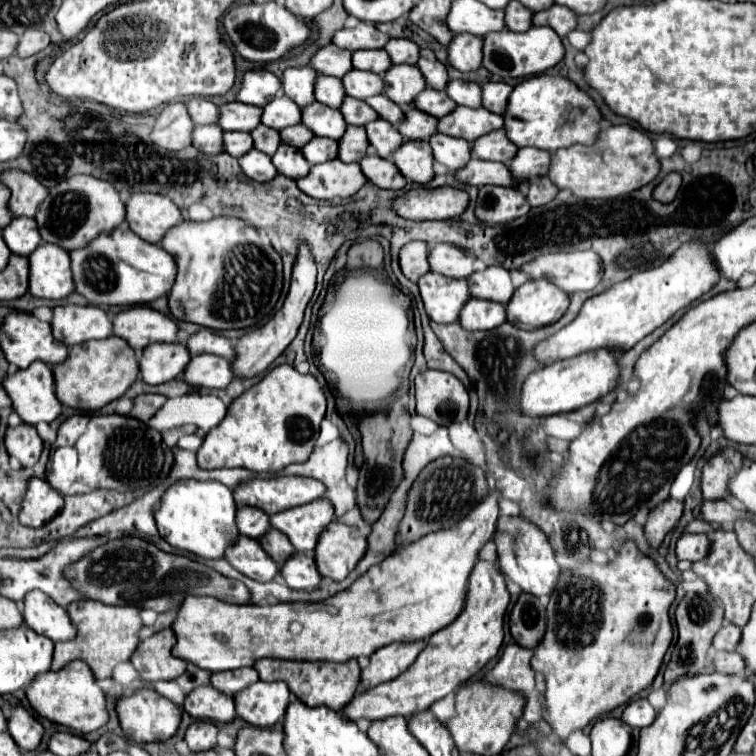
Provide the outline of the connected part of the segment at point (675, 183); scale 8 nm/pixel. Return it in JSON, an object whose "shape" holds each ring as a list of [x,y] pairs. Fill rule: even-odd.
{"shape":[[[670,173],[656,189],[654,189],[654,199],[660,203],[672,203],[676,193],[680,189],[680,175],[678,173]]]}

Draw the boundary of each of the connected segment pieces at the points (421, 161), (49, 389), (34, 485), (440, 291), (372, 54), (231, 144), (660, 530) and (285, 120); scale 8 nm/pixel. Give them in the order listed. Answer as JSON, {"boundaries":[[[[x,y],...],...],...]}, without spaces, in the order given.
{"boundaries":[[[[406,141],[392,155],[392,161],[408,181],[426,185],[434,179],[434,157],[428,141]]],[[[32,363],[30,367],[26,367],[26,371],[18,369],[14,375],[6,375],[2,379],[2,385],[4,385],[8,397],[12,399],[12,409],[28,425],[36,425],[40,421],[50,423],[62,411],[62,405],[60,405],[60,401],[56,399],[56,393],[54,393],[54,375],[52,375],[50,365],[46,365],[46,363]]],[[[30,477],[26,495],[22,499],[22,507],[18,511],[18,519],[22,525],[42,527],[46,525],[58,511],[62,511],[64,499],[54,491],[44,479]]],[[[432,271],[422,275],[422,279],[418,279],[418,289],[420,289],[420,297],[422,297],[428,317],[436,323],[454,323],[460,315],[462,305],[470,299],[470,291],[468,291],[464,279],[450,279],[450,277],[432,273]]],[[[384,49],[354,51],[352,63],[354,63],[354,69],[372,71],[372,73],[378,73],[378,75],[384,75],[392,67],[392,59],[390,59],[390,55],[386,55]]],[[[240,131],[224,133],[224,151],[230,153],[232,157],[242,157],[252,147],[254,147],[254,141],[250,139],[250,133],[240,133]]],[[[666,499],[666,501],[658,503],[658,507],[654,507],[650,511],[650,517],[646,521],[646,537],[648,537],[648,541],[654,547],[660,547],[662,545],[662,539],[666,537],[666,533],[682,517],[682,509],[684,509],[684,501]]],[[[286,95],[274,97],[266,107],[262,115],[262,123],[280,131],[290,125],[298,125],[302,121],[302,109],[292,101],[286,99]]]]}

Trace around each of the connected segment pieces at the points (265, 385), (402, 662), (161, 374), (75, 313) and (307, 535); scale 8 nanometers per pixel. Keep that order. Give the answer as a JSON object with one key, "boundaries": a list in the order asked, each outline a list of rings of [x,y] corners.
{"boundaries":[[[[284,363],[274,367],[266,377],[244,391],[238,399],[234,399],[226,411],[226,417],[208,431],[200,449],[198,449],[198,465],[204,469],[220,469],[220,467],[244,467],[254,473],[278,473],[290,463],[304,463],[316,443],[316,435],[320,431],[320,421],[326,413],[326,397],[314,375],[302,375],[292,365]]],[[[426,641],[390,643],[386,647],[378,649],[370,657],[370,665],[362,671],[362,683],[358,687],[358,693],[404,673],[416,661],[416,657],[424,649],[424,645],[426,645]]],[[[150,343],[140,359],[140,373],[148,385],[160,385],[182,375],[190,361],[186,345],[180,343]]],[[[56,305],[52,333],[68,347],[112,335],[112,317],[96,305]]],[[[316,499],[302,507],[290,507],[278,515],[270,515],[270,525],[282,531],[296,551],[312,551],[318,535],[334,519],[334,507],[328,499]]]]}

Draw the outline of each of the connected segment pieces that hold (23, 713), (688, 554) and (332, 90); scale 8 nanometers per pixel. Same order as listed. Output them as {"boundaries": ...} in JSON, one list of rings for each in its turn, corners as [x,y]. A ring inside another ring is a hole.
{"boundaries":[[[[14,707],[8,717],[8,731],[16,745],[24,751],[34,751],[44,735],[44,727],[24,707]]],[[[684,533],[676,545],[678,559],[698,561],[710,551],[710,537],[704,533]]],[[[320,75],[316,81],[316,101],[328,105],[328,107],[340,107],[342,99],[346,97],[346,93],[342,91],[342,81],[328,77],[328,75]]]]}

